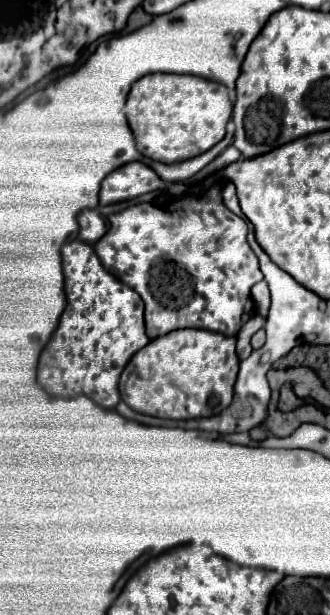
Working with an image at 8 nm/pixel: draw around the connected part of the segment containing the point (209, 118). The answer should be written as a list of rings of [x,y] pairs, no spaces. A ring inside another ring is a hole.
[[[144,75],[132,85],[126,101],[126,117],[138,151],[162,163],[184,161],[214,147],[226,135],[230,115],[232,103],[226,85],[196,75]]]

